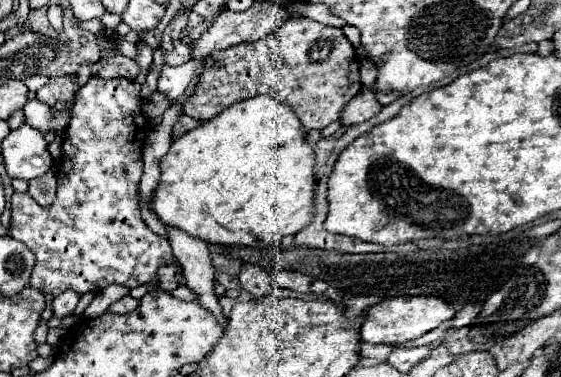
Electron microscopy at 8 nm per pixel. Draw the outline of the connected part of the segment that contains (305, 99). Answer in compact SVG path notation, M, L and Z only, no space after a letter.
M290 17L262 41L214 51L210 59L216 59L220 65L202 71L194 93L182 107L186 115L200 121L212 119L240 99L264 93L292 107L306 131L324 129L340 119L344 105L360 91L360 63L342 29L326 27L306 17Z

